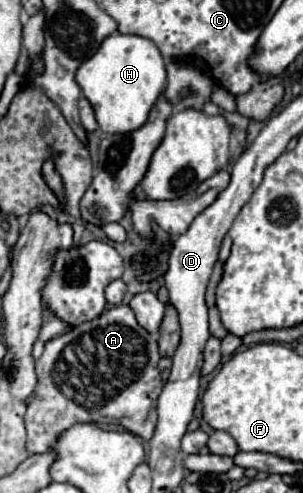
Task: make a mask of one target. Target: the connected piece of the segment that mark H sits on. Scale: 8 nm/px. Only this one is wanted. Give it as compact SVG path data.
M112 33L100 49L80 65L76 81L94 105L98 127L104 133L132 133L140 129L166 87L166 65L158 47L142 35Z

